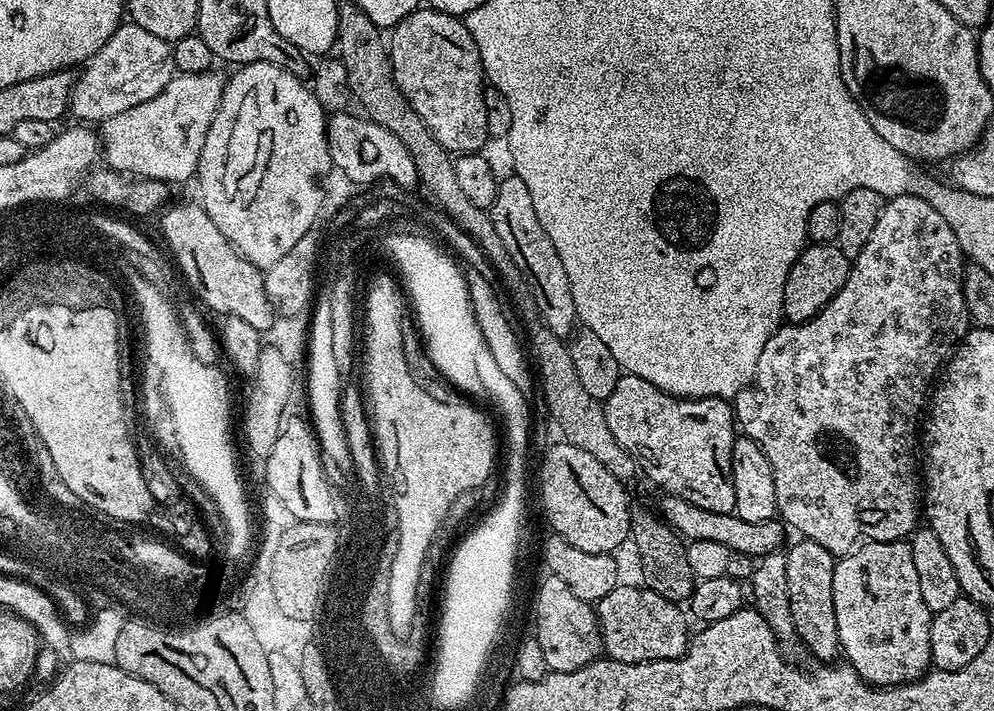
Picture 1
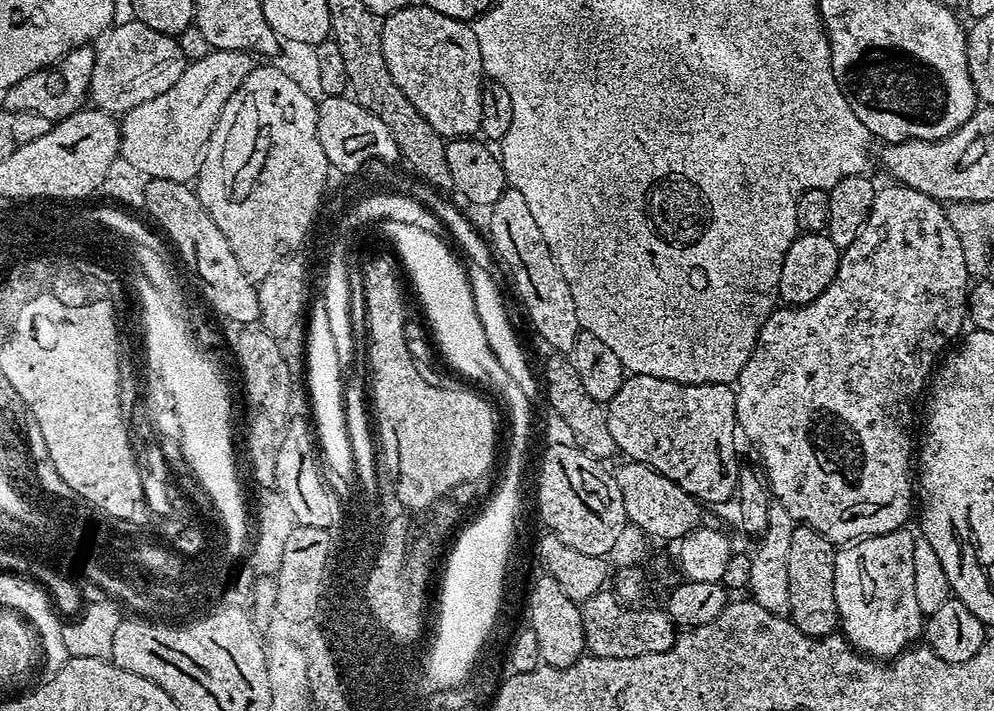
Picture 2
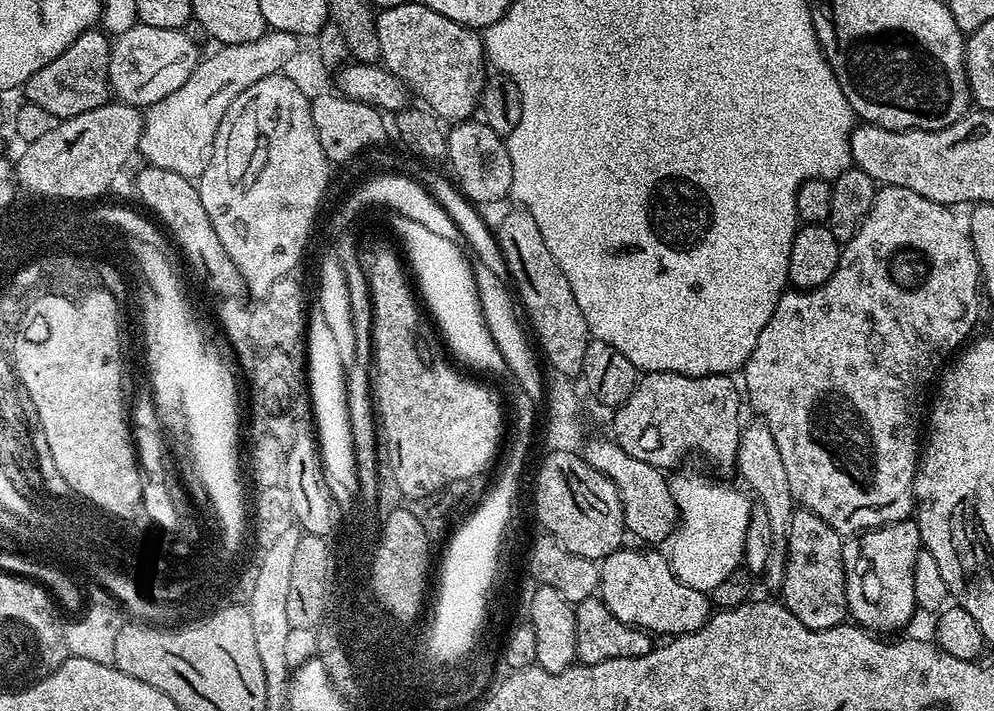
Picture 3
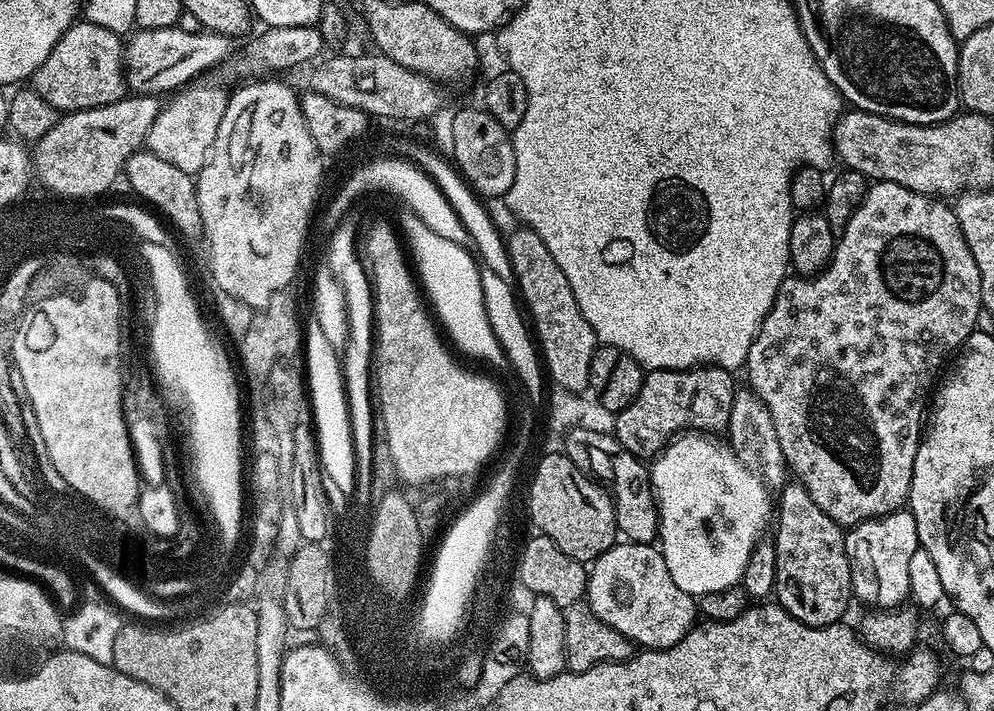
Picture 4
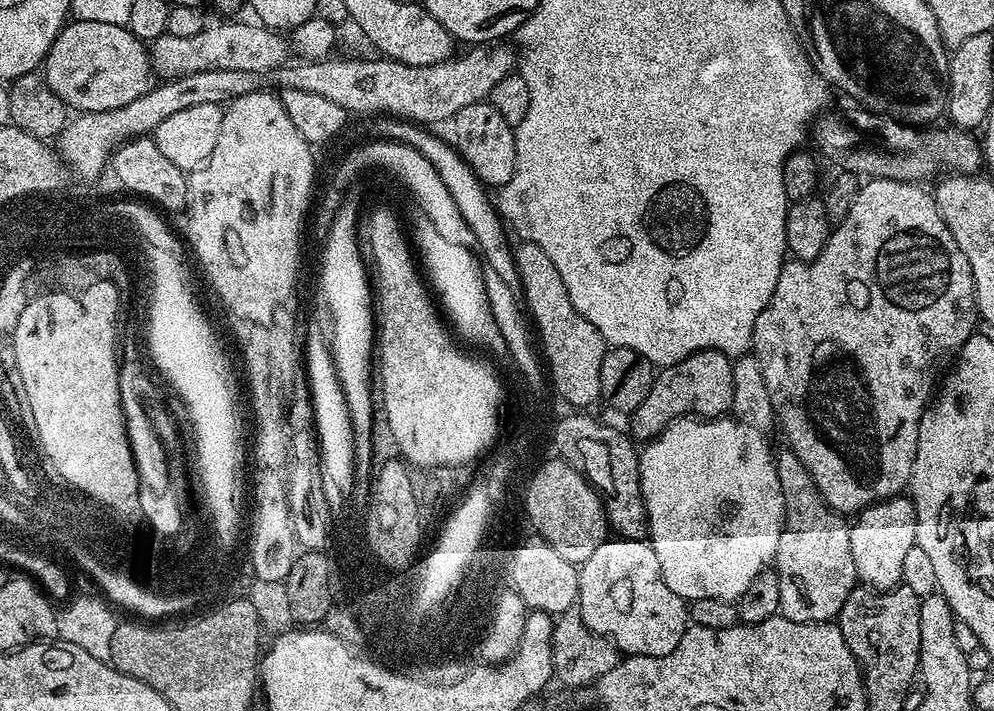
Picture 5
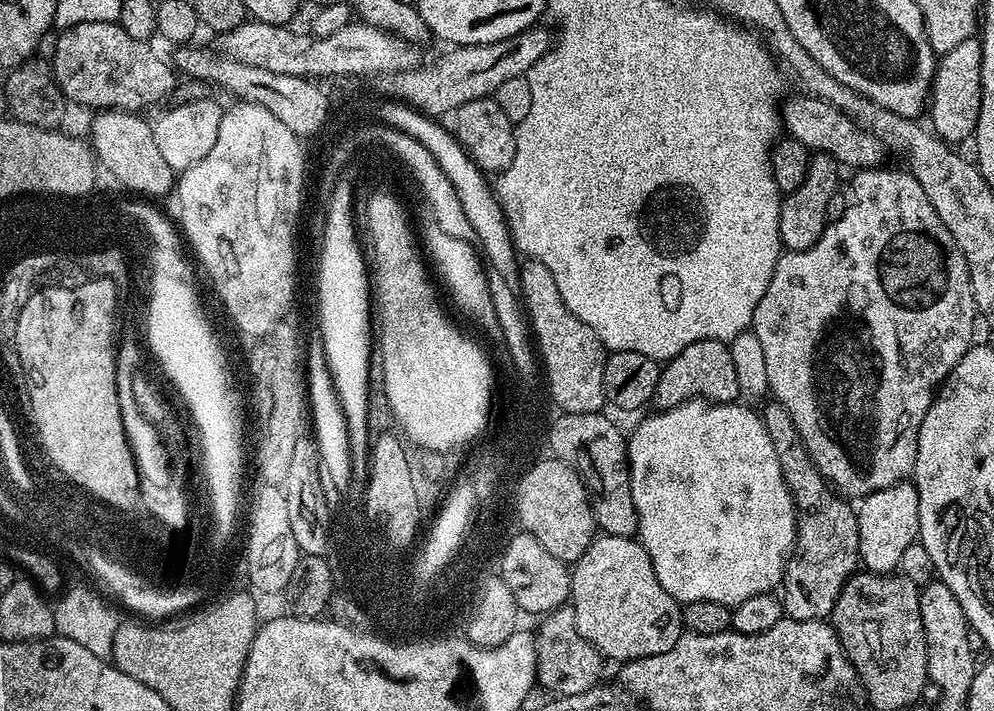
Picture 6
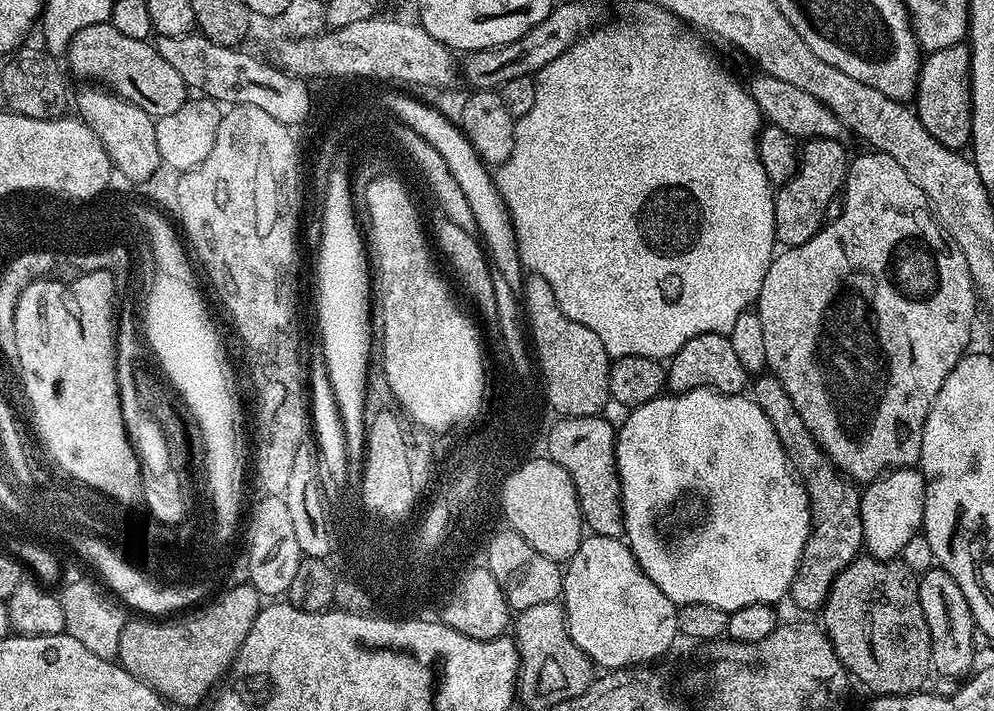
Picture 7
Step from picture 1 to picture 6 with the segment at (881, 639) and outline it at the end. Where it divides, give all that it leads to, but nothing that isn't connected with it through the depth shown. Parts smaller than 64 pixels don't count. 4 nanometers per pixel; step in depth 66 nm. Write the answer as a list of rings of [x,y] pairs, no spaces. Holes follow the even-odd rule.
[[[901,482],[886,486],[874,494],[863,497],[856,508],[860,564],[870,572],[895,573],[906,546],[917,543],[920,534],[918,522],[918,490],[915,483]]]

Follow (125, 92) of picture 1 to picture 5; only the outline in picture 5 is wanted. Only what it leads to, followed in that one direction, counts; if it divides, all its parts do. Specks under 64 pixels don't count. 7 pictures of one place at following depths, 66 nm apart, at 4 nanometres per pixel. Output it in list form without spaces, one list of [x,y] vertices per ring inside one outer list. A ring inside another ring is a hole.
[[[224,22],[208,24],[193,37],[173,37],[165,34],[151,41],[152,71],[167,82],[202,70],[246,70],[247,73],[265,72],[285,64],[290,58],[290,46],[281,33],[251,22]]]

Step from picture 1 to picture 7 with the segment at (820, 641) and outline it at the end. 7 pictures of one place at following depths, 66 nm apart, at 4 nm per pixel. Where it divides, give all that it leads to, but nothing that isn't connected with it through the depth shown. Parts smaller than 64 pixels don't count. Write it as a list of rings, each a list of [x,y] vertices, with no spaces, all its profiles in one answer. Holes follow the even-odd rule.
[[[760,374],[751,381],[750,395],[754,403],[762,406],[766,418],[778,434],[800,483],[808,492],[808,501],[812,511],[812,533],[808,536],[806,546],[802,550],[802,558],[798,562],[798,570],[794,574],[794,582],[790,593],[800,608],[823,609],[826,598],[830,594],[830,586],[834,586],[834,578],[850,566],[850,562],[861,555],[864,548],[862,534],[862,518],[860,517],[861,489],[849,480],[831,458],[820,449],[820,443],[810,434],[806,422],[802,422],[802,414],[790,402],[790,394],[771,374]]]

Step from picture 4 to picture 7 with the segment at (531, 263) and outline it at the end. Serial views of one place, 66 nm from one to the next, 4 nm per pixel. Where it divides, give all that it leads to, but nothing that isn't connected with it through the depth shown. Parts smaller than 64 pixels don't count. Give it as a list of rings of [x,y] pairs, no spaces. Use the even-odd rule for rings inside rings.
[[[529,275],[527,279],[522,293],[522,311],[529,328],[536,331],[552,403],[564,412],[595,412],[604,403],[609,386],[605,373],[610,367],[610,357],[606,346],[602,346],[602,338],[582,326],[582,322],[574,322],[574,318],[562,314],[562,306],[558,306],[558,298],[554,298],[554,290],[550,290],[546,278]]]

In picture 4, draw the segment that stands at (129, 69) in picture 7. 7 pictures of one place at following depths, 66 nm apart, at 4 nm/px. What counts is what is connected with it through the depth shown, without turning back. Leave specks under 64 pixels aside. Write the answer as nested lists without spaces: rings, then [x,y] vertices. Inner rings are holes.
[[[85,18],[81,19],[79,22],[71,24],[66,30],[66,34],[62,34],[58,46],[54,46],[54,50],[50,50],[46,62],[42,62],[42,66],[38,66],[36,73],[30,77],[30,86],[35,92],[42,94],[42,98],[46,98],[46,102],[50,102],[50,106],[54,106],[57,113],[60,114],[81,112],[118,102],[126,95],[125,47],[125,41],[120,34],[103,26],[94,25]]]

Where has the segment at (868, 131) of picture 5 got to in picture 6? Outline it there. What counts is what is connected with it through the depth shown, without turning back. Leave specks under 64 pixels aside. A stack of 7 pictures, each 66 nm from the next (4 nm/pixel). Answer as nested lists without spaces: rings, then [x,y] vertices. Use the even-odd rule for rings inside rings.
[[[807,94],[795,95],[783,101],[780,109],[782,128],[787,135],[802,142],[802,146],[806,146],[809,153],[833,156],[837,165],[845,169],[852,168],[851,170],[875,168],[885,163],[886,146],[873,132],[858,126],[849,116],[818,98]]]

